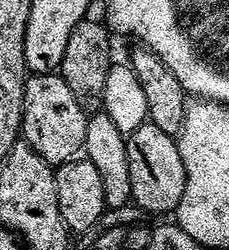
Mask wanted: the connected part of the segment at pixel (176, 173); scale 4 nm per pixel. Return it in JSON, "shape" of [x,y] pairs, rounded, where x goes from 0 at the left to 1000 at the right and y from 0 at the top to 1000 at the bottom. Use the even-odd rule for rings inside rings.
{"shape":[[[655,492],[620,500],[555,564],[555,672],[572,708],[585,816],[633,856],[747,852],[782,832],[817,744],[808,652],[790,636],[782,568]]]}

